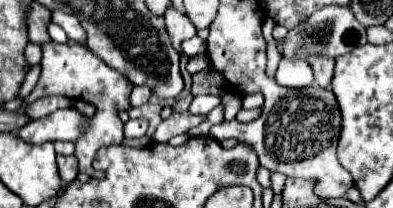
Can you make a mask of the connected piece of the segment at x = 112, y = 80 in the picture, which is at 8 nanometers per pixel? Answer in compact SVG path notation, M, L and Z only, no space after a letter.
M46 42L42 46L42 62L40 62L40 80L30 92L30 96L24 98L24 104L32 104L40 98L60 94L70 100L86 100L96 106L96 114L90 118L90 126L82 138L76 140L76 158L80 162L80 172L92 176L92 160L96 158L96 152L100 148L122 144L122 122L118 118L118 110L128 110L128 98L132 92L132 84L114 68L110 68L104 60L100 60L92 50L86 50L84 46L68 46L68 44L56 44Z

